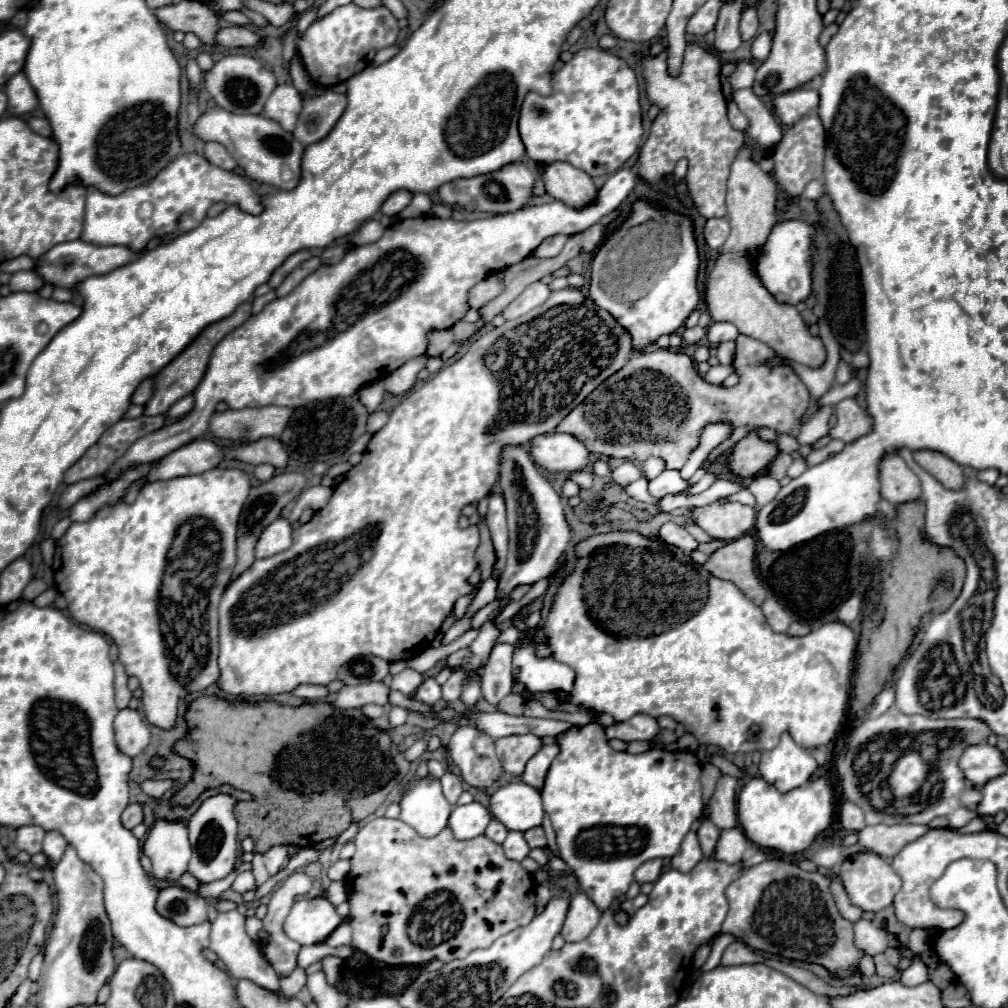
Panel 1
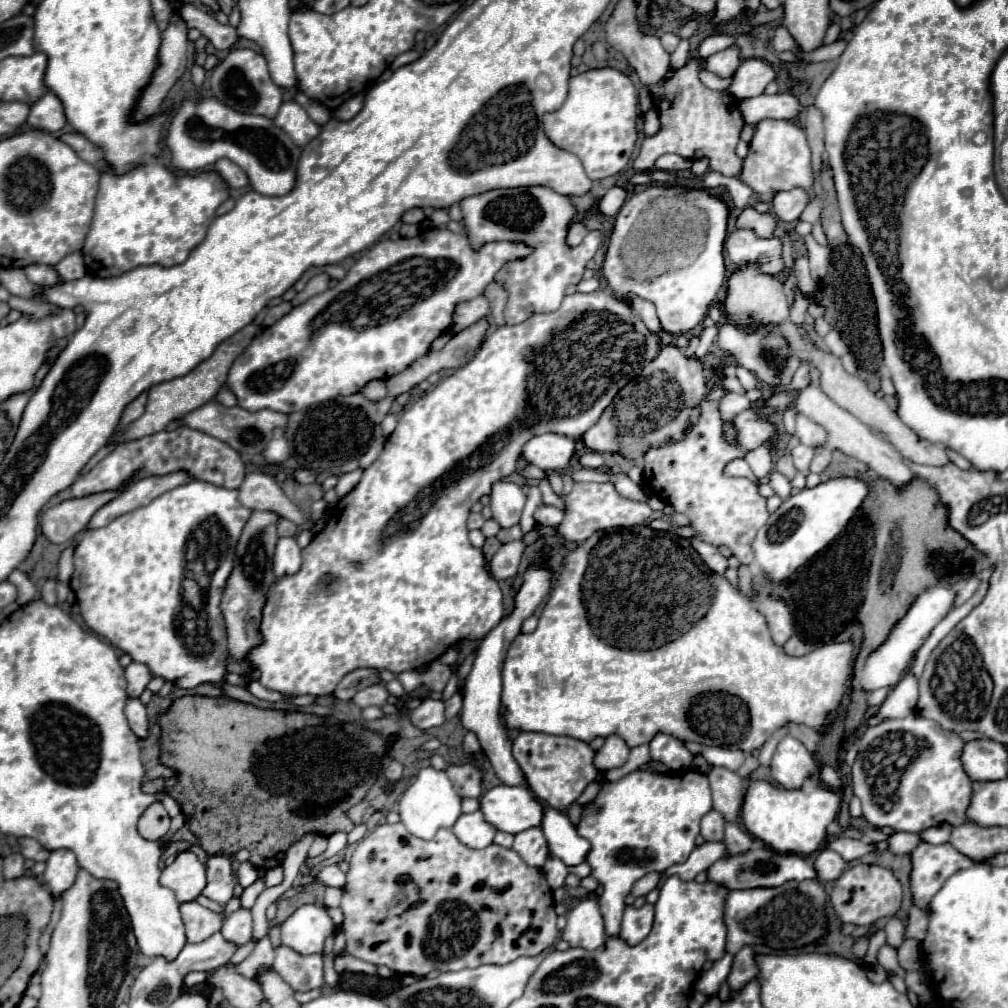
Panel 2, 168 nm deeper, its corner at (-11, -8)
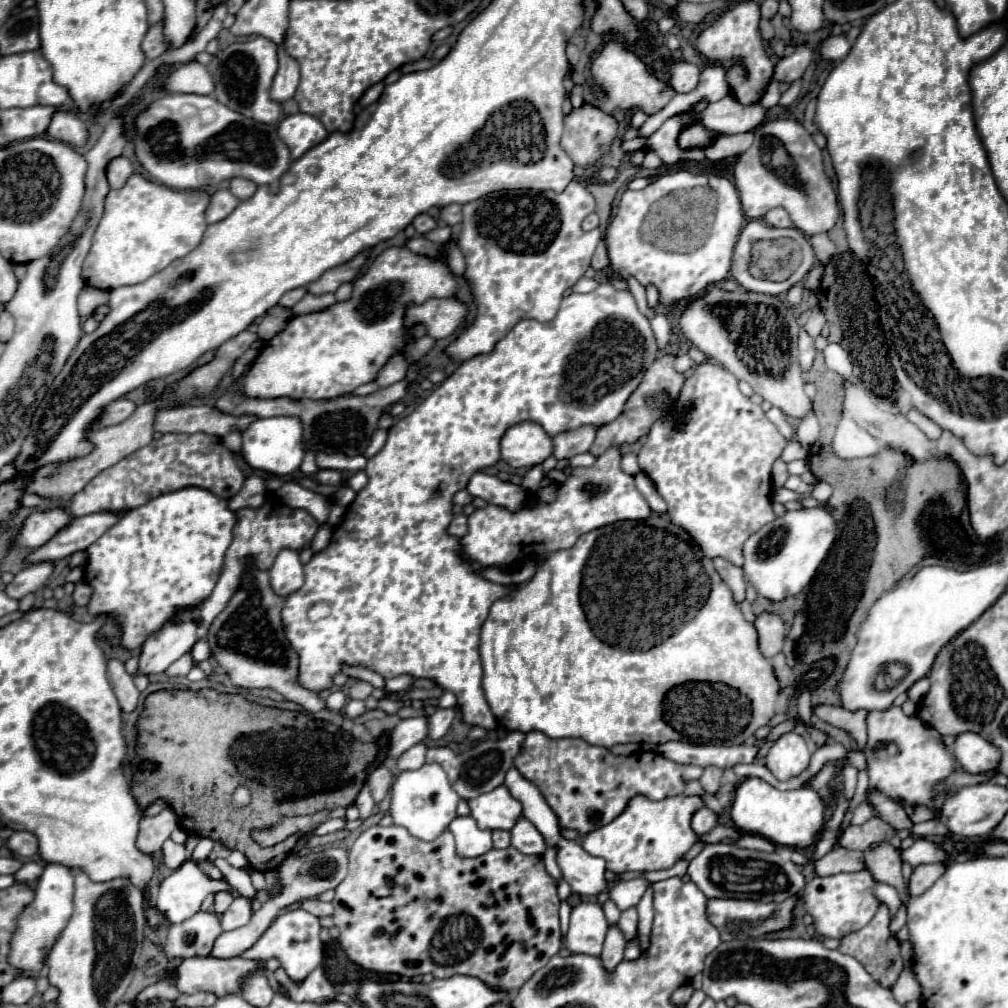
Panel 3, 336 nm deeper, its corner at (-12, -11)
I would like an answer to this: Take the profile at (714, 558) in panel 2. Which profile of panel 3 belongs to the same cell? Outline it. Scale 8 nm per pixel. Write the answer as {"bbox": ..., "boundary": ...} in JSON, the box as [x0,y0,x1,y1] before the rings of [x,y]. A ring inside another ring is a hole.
{"bbox":[714,559,746,605],"boundary":[[[714,559],[716,571],[720,573],[720,577],[724,579],[724,583],[730,587],[732,595],[734,595],[734,603],[740,605],[746,599],[746,583],[744,583],[744,573],[740,567],[724,561],[724,559]]]}

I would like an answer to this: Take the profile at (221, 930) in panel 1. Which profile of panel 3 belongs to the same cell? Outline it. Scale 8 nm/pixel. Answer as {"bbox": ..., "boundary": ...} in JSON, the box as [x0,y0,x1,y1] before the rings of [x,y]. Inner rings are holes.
{"bbox":[220,897,252,931],"boundary":[[[236,897],[230,905],[230,909],[220,917],[222,921],[222,929],[224,931],[232,931],[232,929],[238,929],[242,925],[246,925],[252,917],[252,909],[250,909],[250,903],[244,899],[244,897]]]}

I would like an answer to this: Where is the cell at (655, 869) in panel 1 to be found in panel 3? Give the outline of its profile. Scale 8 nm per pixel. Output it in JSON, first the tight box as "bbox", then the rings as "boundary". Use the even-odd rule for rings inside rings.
{"bbox":[608,877,650,911],"boundary":[[[644,877],[630,879],[630,881],[620,881],[620,883],[616,883],[616,885],[608,891],[608,897],[610,897],[610,901],[616,903],[616,907],[618,907],[620,911],[624,911],[624,909],[628,909],[628,907],[638,905],[638,901],[640,901],[640,897],[644,895],[644,891],[646,891],[648,885],[650,885],[650,883],[648,883]]]}

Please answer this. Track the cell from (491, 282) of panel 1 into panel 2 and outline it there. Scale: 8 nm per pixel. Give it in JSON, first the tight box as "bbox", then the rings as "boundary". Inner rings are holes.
{"bbox":[453,296,491,332],"boundary":[[[477,296],[465,304],[459,304],[455,310],[455,316],[453,316],[453,332],[459,332],[459,330],[475,324],[483,316],[487,316],[489,310],[491,310],[491,306],[485,296]]]}

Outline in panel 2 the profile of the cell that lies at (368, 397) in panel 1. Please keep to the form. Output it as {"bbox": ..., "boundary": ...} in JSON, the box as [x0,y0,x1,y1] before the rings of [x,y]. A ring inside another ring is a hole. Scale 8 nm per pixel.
{"bbox":[363,380,387,402],"boundary":[[[373,380],[373,382],[369,382],[369,384],[365,386],[365,390],[363,390],[363,396],[365,396],[367,400],[371,400],[371,402],[381,402],[383,398],[387,398],[387,386],[385,386],[385,382],[383,382],[383,380]]]}

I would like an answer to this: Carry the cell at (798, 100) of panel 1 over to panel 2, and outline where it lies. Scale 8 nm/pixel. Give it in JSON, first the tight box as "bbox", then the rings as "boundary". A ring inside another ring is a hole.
{"bbox":[739,94,805,124],"boundary":[[[761,94],[749,100],[743,100],[739,104],[743,120],[747,124],[757,124],[761,118],[781,118],[781,120],[793,120],[799,112],[805,110],[801,102],[793,94]]]}

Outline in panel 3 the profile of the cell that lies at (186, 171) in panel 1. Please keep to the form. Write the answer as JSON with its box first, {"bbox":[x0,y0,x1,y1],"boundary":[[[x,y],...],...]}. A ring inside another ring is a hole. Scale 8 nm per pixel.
{"bbox":[84,175,208,289],"boundary":[[[132,175],[118,191],[110,191],[104,215],[92,239],[92,249],[84,263],[84,281],[96,289],[116,289],[136,285],[168,267],[174,259],[188,255],[208,227],[204,209],[208,195],[202,191],[176,191],[142,175]]]}

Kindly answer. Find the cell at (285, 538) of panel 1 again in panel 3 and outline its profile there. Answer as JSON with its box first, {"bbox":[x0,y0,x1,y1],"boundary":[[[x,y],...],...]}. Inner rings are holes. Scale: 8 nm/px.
{"bbox":[270,549,304,597],"boundary":[[[292,549],[280,551],[270,569],[272,591],[280,597],[288,597],[296,589],[300,589],[302,583],[304,583],[304,569],[298,559],[298,553]]]}

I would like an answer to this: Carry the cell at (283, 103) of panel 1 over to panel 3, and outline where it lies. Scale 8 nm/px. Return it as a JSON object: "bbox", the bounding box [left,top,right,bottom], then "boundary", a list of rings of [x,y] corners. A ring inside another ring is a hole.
{"bbox":[278,113,328,161],"boundary":[[[296,113],[286,117],[278,125],[278,137],[284,141],[284,145],[288,145],[290,157],[294,161],[314,145],[324,141],[328,137],[328,131],[324,129],[324,125],[320,125],[316,117],[306,113]]]}

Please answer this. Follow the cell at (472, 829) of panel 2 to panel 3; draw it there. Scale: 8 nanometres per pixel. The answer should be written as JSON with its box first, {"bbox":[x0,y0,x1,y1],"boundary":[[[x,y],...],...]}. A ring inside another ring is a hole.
{"bbox":[448,817,492,857],"boundary":[[[456,817],[448,829],[456,837],[458,857],[480,857],[492,849],[490,831],[478,829],[472,817]]]}

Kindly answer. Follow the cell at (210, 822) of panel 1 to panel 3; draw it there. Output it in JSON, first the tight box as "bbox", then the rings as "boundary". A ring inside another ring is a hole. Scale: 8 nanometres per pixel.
{"bbox":[214,891,232,915],"boundary":[[[220,891],[220,893],[216,893],[216,899],[214,899],[214,911],[218,913],[218,915],[222,915],[228,907],[230,907],[230,903],[232,903],[232,893],[230,891]]]}

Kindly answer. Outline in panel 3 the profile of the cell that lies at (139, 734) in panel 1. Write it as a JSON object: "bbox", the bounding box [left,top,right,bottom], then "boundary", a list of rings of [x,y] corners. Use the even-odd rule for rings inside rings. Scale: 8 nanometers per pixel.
{"bbox":[108,659,140,711],"boundary":[[[108,659],[108,681],[110,681],[110,685],[120,701],[122,711],[134,711],[134,707],[138,705],[140,691],[136,689],[132,675],[126,673],[122,661]]]}

